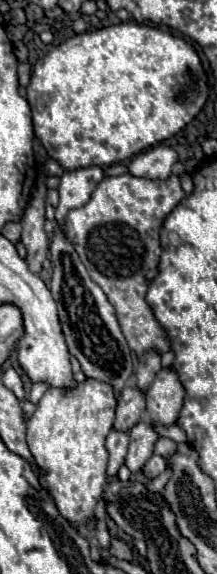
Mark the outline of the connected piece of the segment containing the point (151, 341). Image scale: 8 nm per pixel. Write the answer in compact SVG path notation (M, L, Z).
M130 173L120 175L120 177L106 177L94 191L92 199L80 207L80 209L72 209L66 217L66 237L72 245L76 245L74 249L78 251L84 267L88 269L90 277L94 283L98 283L102 287L102 291L106 293L108 301L116 307L116 315L122 327L122 333L130 345L130 349L136 355L142 355L142 351L154 347L158 353L166 353L170 349L170 339L164 331L164 327L158 323L158 319L154 317L154 311L150 309L150 305L146 303L146 291L148 291L148 281L146 281L146 273L152 267L158 267L160 263L160 227L166 219L166 215L186 197L184 189L180 187L180 177L172 175L166 181L152 181L152 179L142 179L142 177L134 177Z

